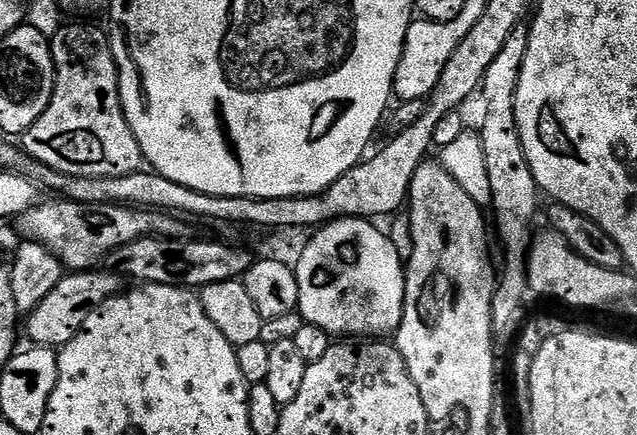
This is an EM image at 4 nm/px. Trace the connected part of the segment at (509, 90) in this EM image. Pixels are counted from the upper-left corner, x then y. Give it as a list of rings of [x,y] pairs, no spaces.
[[[520,26],[515,29],[515,32],[509,38],[509,42],[505,42],[505,46],[501,46],[501,54],[497,54],[497,58],[493,58],[493,66],[489,66],[489,70],[485,70],[485,78],[481,85],[481,97],[483,96],[483,129],[478,129],[477,135],[483,153],[485,154],[485,170],[489,170],[489,186],[491,187],[491,202],[490,207],[495,208],[495,220],[493,216],[493,224],[499,227],[499,240],[503,243],[503,264],[501,260],[501,271],[497,276],[497,283],[495,286],[495,297],[493,298],[493,310],[491,311],[491,330],[496,341],[502,340],[514,341],[517,336],[517,329],[520,327],[521,320],[518,320],[519,307],[523,304],[523,299],[529,296],[529,289],[527,287],[527,257],[529,255],[529,245],[533,239],[533,231],[531,232],[531,223],[535,220],[535,211],[539,208],[539,196],[541,197],[541,189],[537,181],[533,178],[533,170],[529,170],[529,162],[525,158],[525,150],[521,146],[521,134],[517,130],[517,110],[515,109],[515,95],[517,94],[517,86],[521,78],[521,66],[525,62],[525,50],[527,49],[527,33],[526,27]]]

